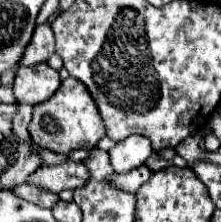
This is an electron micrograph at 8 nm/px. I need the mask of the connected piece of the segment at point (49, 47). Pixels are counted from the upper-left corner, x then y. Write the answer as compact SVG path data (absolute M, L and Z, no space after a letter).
M45 22L35 28L35 34L33 34L29 46L25 48L23 58L21 58L21 66L47 62L53 52L55 52L55 36L53 36L49 22Z

